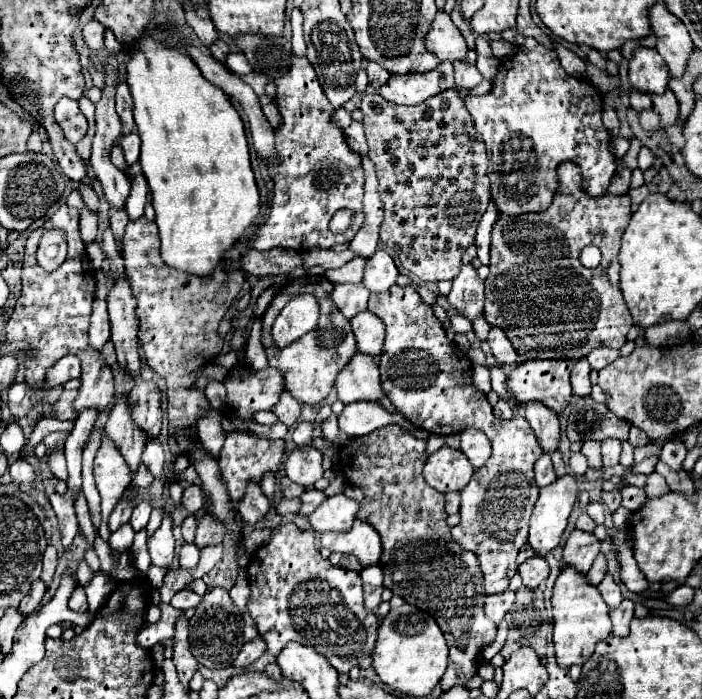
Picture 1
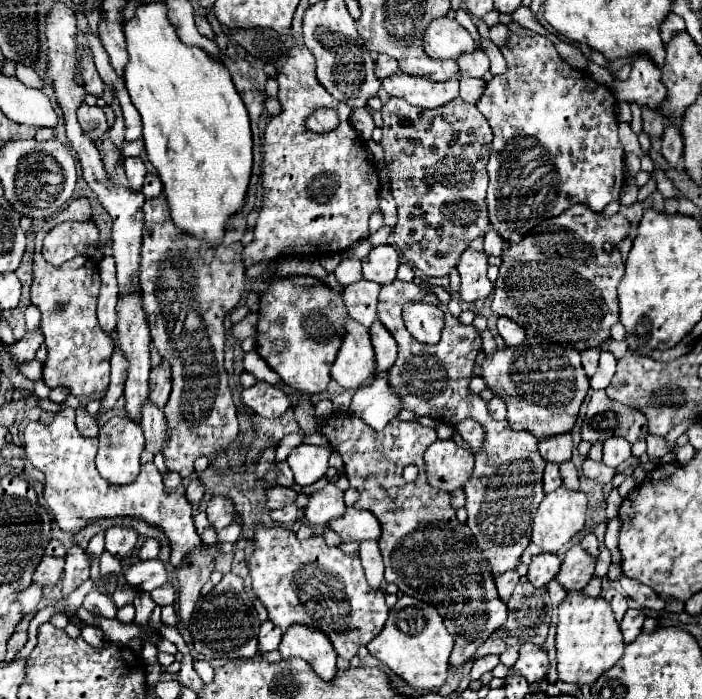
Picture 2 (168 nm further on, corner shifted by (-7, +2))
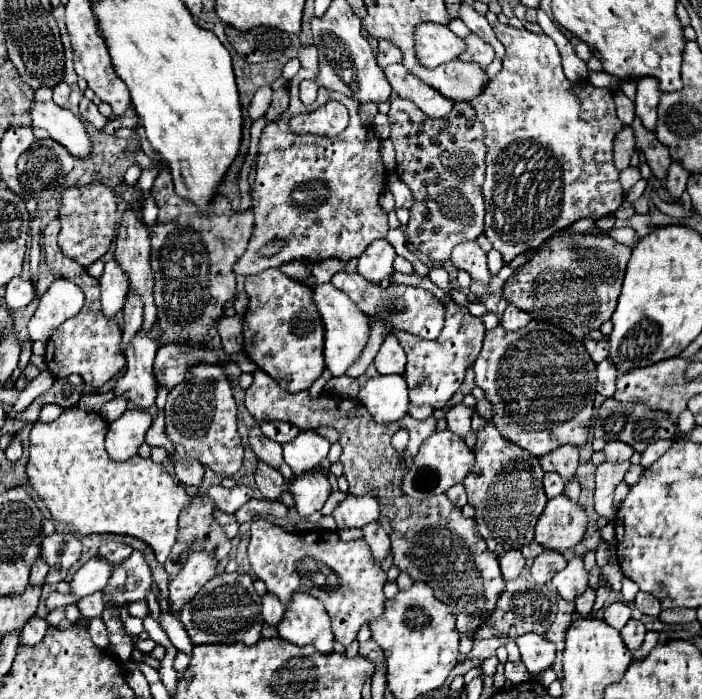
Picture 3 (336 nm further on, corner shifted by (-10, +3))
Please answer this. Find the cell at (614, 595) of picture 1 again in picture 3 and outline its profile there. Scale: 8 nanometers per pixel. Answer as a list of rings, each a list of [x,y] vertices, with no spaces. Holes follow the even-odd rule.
[[[613,602],[613,604],[609,604],[607,608],[605,608],[605,622],[607,624],[611,624],[613,628],[617,628],[617,630],[621,630],[625,624],[627,624],[627,620],[631,618],[631,608],[629,608],[629,604],[625,604],[625,602]]]

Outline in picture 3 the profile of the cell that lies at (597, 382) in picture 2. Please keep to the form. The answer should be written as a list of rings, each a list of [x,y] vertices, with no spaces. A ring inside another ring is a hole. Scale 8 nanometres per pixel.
[[[603,360],[601,364],[597,364],[597,392],[603,394],[605,398],[613,396],[615,392],[615,366],[609,360]]]

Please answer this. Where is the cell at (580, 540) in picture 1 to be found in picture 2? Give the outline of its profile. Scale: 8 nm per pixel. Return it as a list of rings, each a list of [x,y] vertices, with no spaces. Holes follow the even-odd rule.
[[[574,545],[564,555],[564,561],[556,575],[556,581],[566,591],[582,591],[588,585],[588,581],[592,579],[594,563],[596,561],[580,545]]]

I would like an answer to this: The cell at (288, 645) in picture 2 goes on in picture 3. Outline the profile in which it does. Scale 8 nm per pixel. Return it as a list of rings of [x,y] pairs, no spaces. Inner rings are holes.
[[[295,594],[287,606],[277,632],[295,646],[315,646],[321,654],[333,652],[331,620],[319,600],[309,594]]]

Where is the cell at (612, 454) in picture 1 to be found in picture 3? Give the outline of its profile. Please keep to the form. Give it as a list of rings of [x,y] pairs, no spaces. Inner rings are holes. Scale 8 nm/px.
[[[607,442],[603,450],[607,454],[607,462],[625,462],[635,452],[629,444],[623,444],[623,442]]]

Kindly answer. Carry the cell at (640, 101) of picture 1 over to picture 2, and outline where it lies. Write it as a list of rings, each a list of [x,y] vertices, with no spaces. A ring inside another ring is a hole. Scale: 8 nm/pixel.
[[[642,109],[642,129],[648,137],[662,137],[664,133],[664,123],[662,123],[662,117],[656,109]]]

